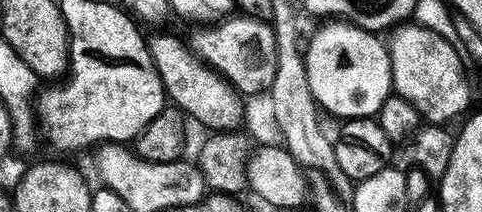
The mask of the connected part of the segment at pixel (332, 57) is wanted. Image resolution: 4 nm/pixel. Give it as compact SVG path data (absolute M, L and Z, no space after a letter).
M327 22L324 28L319 28L311 36L311 41L306 41L305 44L305 59L307 62L307 73L309 74L309 90L313 90L313 98L316 104L324 113L327 112L331 116L340 116L340 121L346 122L349 120L362 120L364 118L374 117L381 110L381 106L387 101L387 97L392 95L393 89L391 86L391 53L388 45L379 41L380 37L373 32L367 32L365 29L354 28L346 22Z

